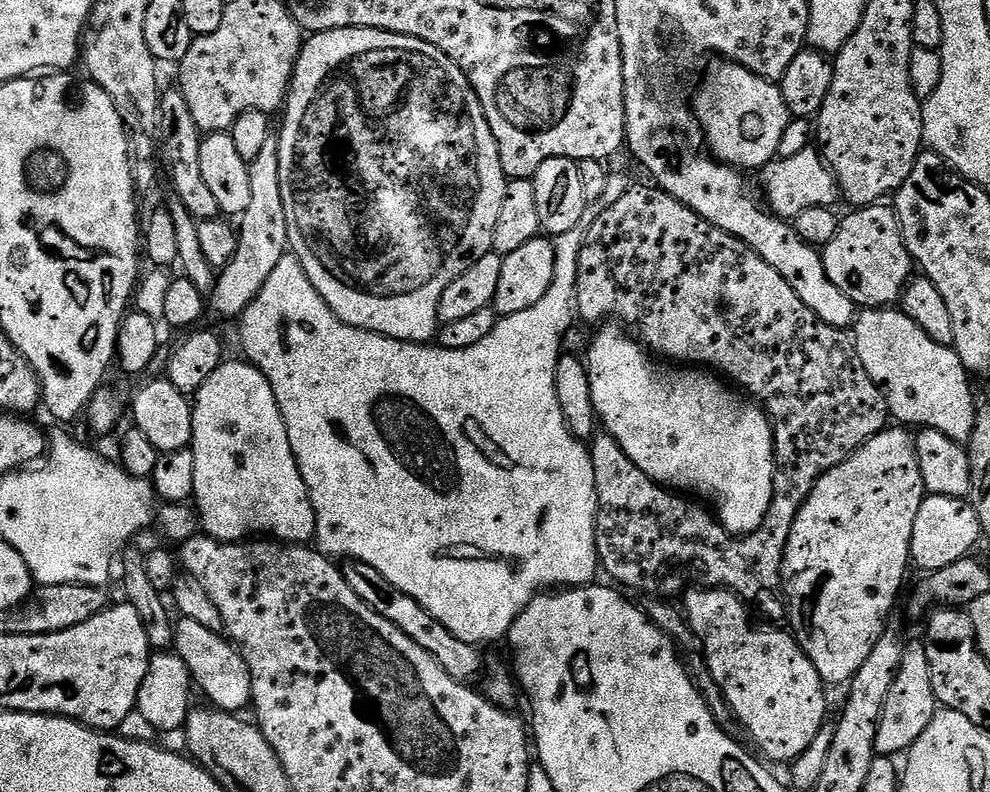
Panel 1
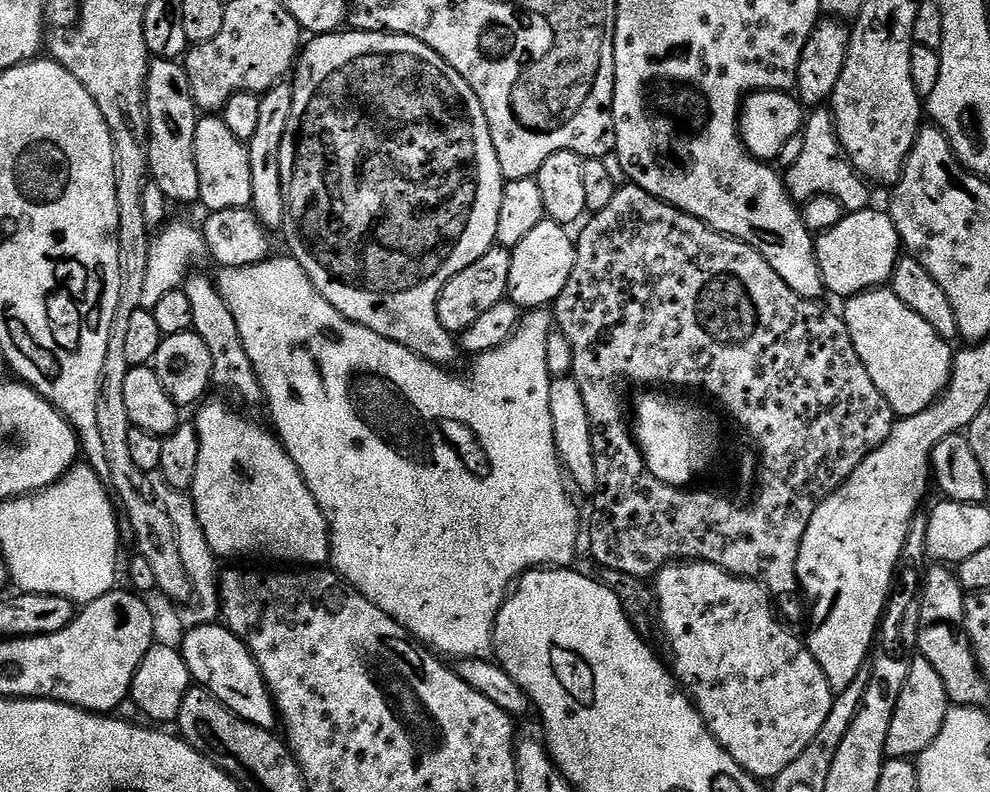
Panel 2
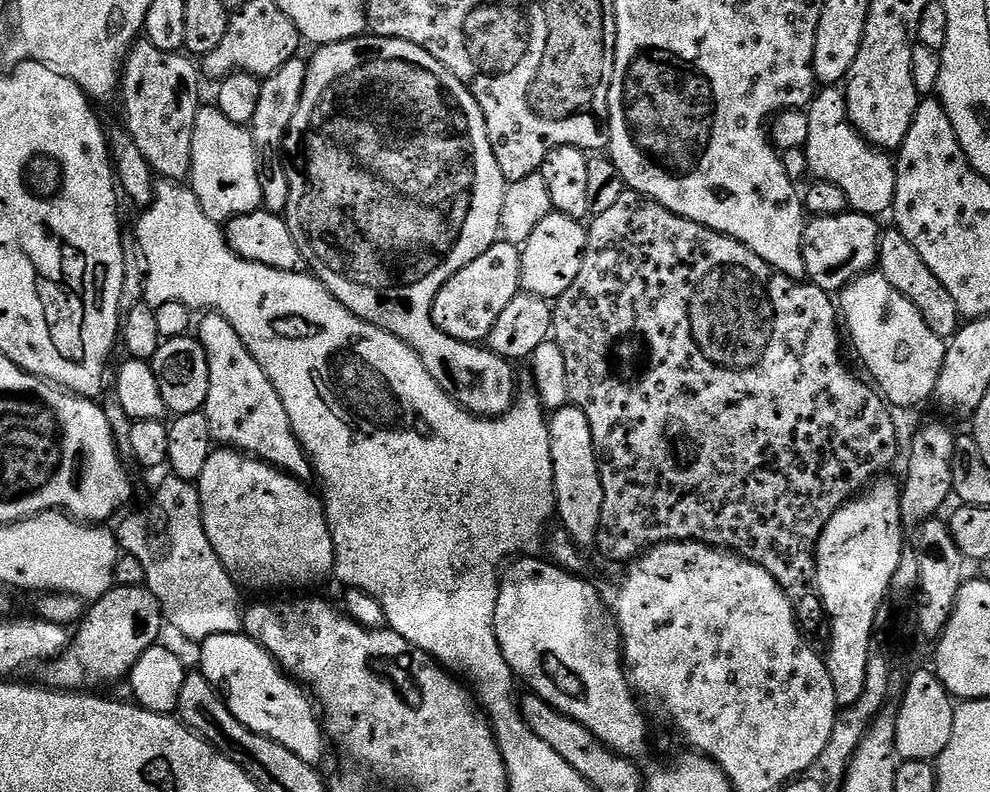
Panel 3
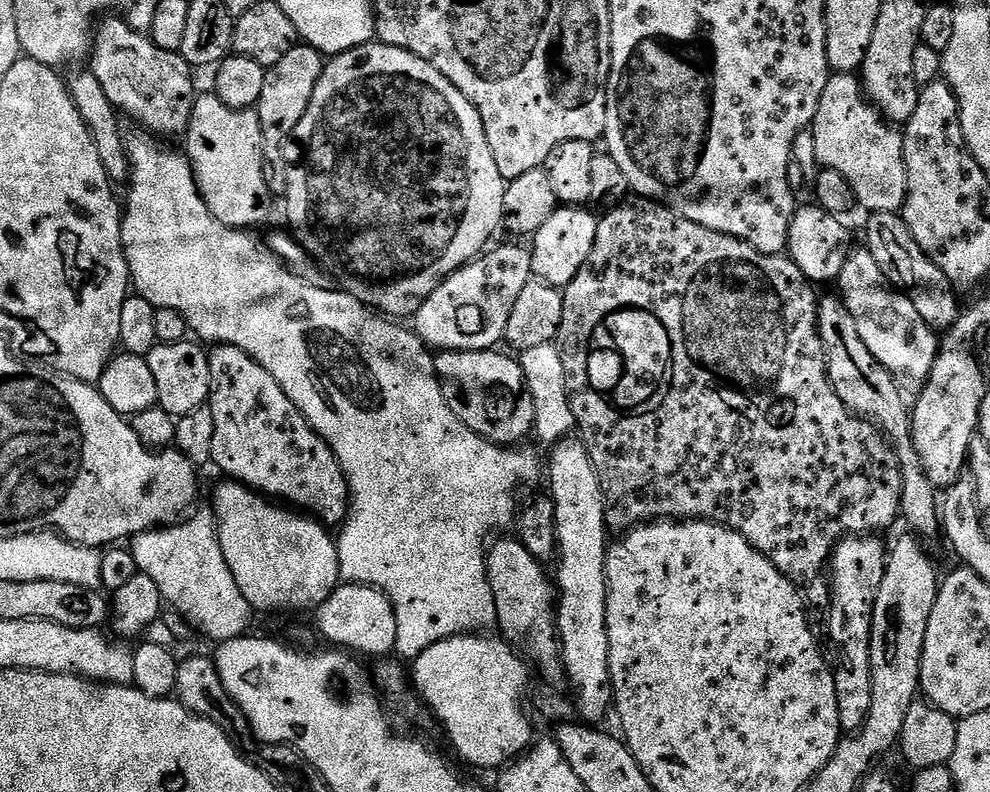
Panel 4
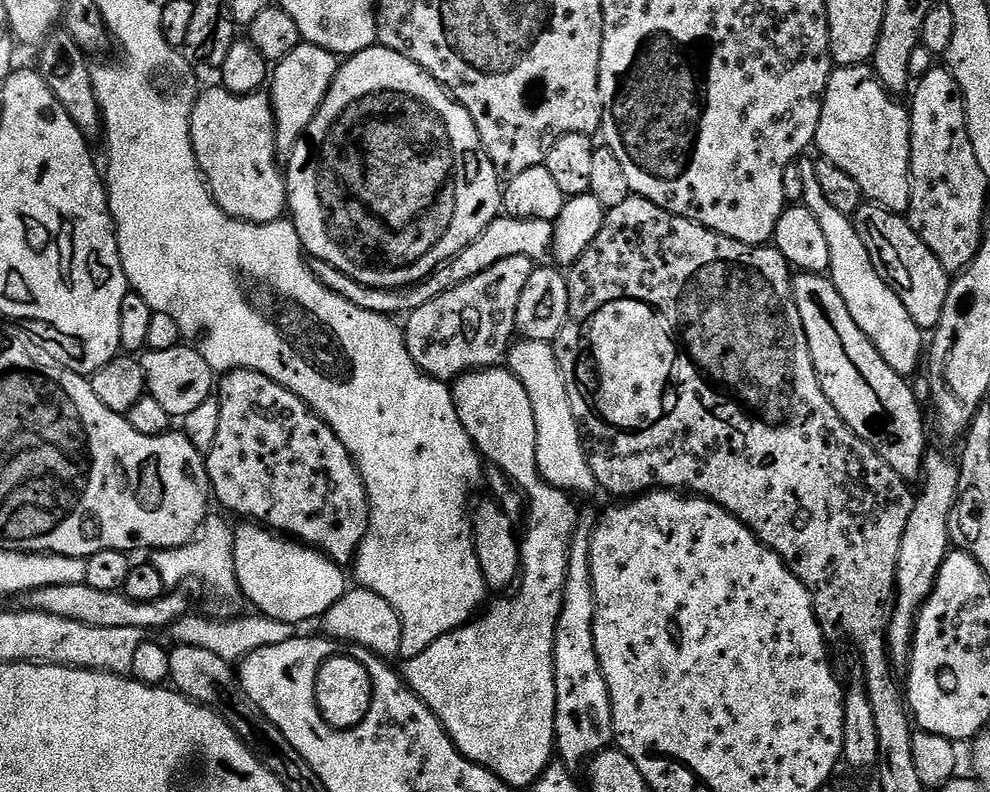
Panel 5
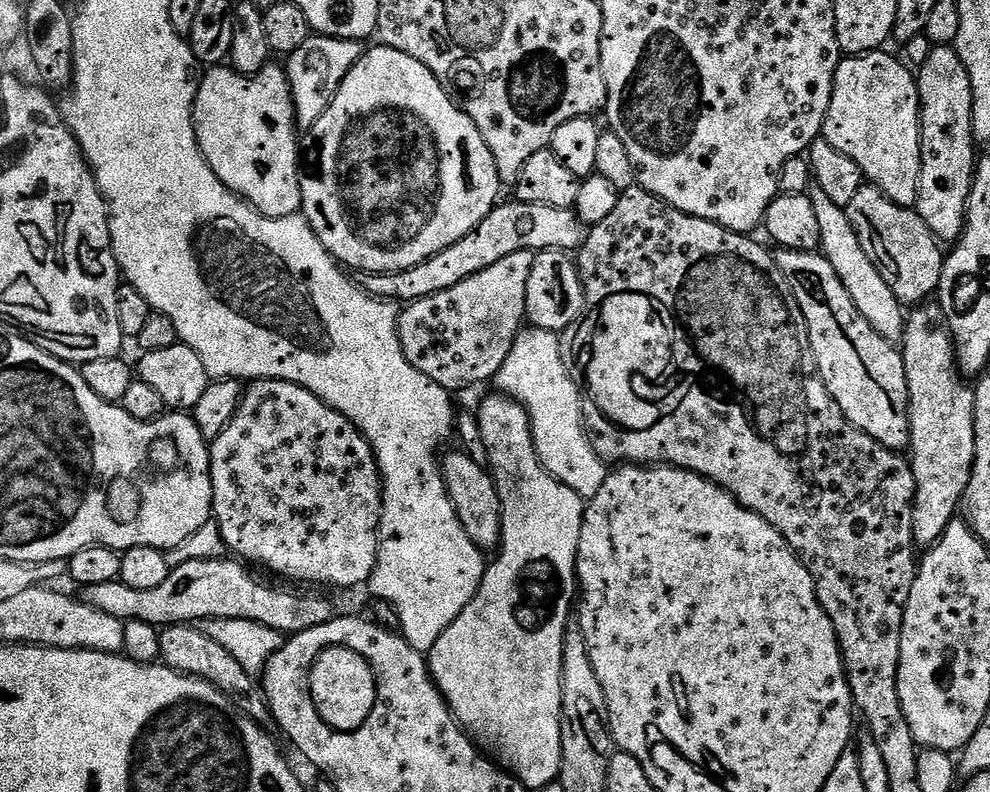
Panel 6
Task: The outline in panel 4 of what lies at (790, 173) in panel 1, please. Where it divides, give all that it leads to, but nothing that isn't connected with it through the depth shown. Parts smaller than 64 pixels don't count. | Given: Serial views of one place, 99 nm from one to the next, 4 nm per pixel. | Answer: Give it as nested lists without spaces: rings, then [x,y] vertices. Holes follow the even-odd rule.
[[[829,75],[826,90],[822,90],[822,98],[818,102],[818,110],[814,114],[810,131],[814,134],[817,165],[820,168],[838,170],[838,174],[842,174],[842,178],[850,182],[850,190],[854,190],[856,203],[861,209],[865,208],[865,213],[899,213],[903,209],[904,199],[908,193],[903,135],[872,107],[864,95],[861,81],[855,75]]]

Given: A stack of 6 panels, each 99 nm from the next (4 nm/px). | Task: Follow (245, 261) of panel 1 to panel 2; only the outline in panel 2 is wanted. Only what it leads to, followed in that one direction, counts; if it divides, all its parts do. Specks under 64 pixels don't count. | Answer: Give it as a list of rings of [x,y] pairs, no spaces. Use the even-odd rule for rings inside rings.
[[[291,83],[275,84],[269,92],[260,96],[260,119],[254,138],[247,141],[250,158],[250,190],[252,191],[251,209],[269,230],[280,230],[284,226],[284,199],[282,198],[282,166],[280,151],[282,138],[288,129],[290,114],[294,110],[294,90]]]

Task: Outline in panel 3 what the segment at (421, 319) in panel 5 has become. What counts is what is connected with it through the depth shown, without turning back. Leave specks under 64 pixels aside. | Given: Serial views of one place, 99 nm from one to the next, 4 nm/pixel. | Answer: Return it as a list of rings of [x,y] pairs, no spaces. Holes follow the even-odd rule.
[[[498,242],[494,246],[490,246],[490,250],[486,250],[486,254],[474,258],[474,262],[462,266],[462,270],[458,270],[458,274],[451,276],[434,298],[432,307],[434,326],[438,326],[438,330],[450,334],[450,338],[473,346],[487,341],[490,330],[494,330],[494,322],[498,322],[502,310],[506,310],[506,306],[510,306],[510,302],[514,302],[514,298],[521,295],[522,258],[520,254],[521,249],[517,245]]]

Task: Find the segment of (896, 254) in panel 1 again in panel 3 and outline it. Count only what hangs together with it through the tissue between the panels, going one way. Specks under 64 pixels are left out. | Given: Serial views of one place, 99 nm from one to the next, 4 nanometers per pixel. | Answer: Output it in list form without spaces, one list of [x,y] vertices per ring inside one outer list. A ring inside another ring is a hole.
[[[851,210],[840,216],[818,216],[804,225],[802,258],[807,279],[823,292],[839,293],[852,280],[877,267],[880,255],[880,237],[877,217]]]

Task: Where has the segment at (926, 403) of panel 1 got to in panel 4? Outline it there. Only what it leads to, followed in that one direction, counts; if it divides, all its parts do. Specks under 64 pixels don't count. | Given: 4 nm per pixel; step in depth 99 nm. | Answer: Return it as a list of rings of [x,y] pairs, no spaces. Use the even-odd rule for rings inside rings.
[[[864,246],[848,253],[838,287],[839,295],[850,310],[850,318],[854,318],[854,326],[858,326],[858,335],[862,342],[866,342],[866,350],[874,354],[876,361],[891,374],[896,385],[905,393],[920,393],[934,366],[938,336],[930,326],[926,326],[926,322],[922,322],[918,310],[914,310],[914,302],[889,285],[882,270],[878,270],[878,262],[874,262]]]

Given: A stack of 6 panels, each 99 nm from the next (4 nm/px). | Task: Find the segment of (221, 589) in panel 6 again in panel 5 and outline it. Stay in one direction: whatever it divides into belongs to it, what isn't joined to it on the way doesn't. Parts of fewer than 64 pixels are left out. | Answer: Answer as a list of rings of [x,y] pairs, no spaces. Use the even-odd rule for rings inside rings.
[[[63,584],[62,586],[46,586],[35,588],[27,593],[27,607],[33,611],[54,613],[58,617],[68,617],[74,621],[86,622],[87,625],[98,626],[134,626],[151,630],[151,628],[171,629],[174,621],[189,615],[188,600],[183,591],[172,590],[157,600],[131,600],[123,591],[94,590],[89,584]]]

